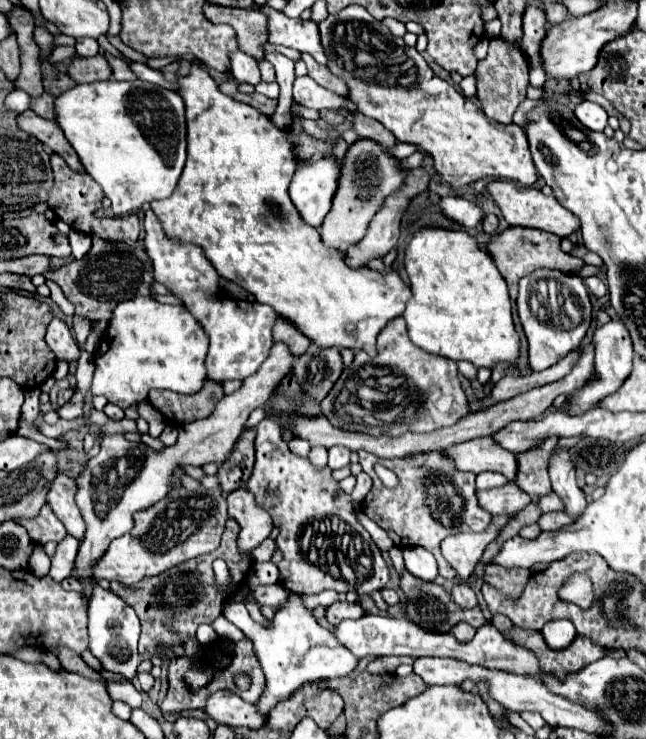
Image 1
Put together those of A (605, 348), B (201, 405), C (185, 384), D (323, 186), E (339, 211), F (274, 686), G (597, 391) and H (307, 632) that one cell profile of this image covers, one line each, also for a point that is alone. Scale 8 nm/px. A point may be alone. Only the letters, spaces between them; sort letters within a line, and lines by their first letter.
A G
B
C
D
E
F H

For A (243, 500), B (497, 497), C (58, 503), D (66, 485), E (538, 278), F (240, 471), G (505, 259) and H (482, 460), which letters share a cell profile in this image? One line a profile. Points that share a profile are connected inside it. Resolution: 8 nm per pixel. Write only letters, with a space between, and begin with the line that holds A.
A
B
C D
E
F
G
H

